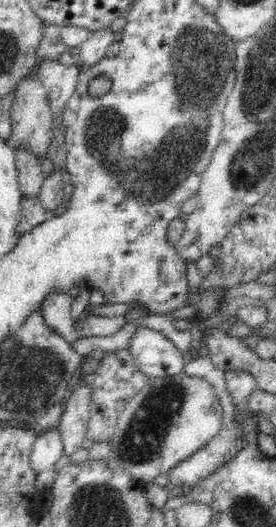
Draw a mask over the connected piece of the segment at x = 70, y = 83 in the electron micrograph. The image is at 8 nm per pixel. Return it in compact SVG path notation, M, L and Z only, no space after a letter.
M44 57L35 68L35 76L47 90L51 112L62 126L62 112L66 102L72 98L76 88L79 68L76 65L64 65L58 59Z

